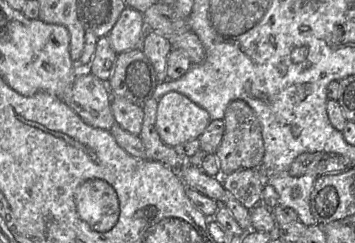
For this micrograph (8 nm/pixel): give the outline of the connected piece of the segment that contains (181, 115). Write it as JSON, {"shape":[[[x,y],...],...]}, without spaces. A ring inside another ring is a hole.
{"shape":[[[168,92],[158,101],[156,130],[170,147],[198,139],[210,121],[205,109],[181,93]]]}

